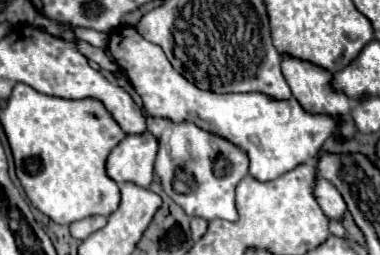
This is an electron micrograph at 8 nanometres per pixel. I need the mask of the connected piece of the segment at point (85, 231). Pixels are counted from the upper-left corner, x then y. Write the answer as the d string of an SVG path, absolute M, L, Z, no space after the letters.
M94 215L94 217L86 217L86 219L80 219L80 221L74 221L70 225L70 235L76 237L76 239L86 239L88 235L92 235L94 231L102 229L106 225L106 217L102 215Z

